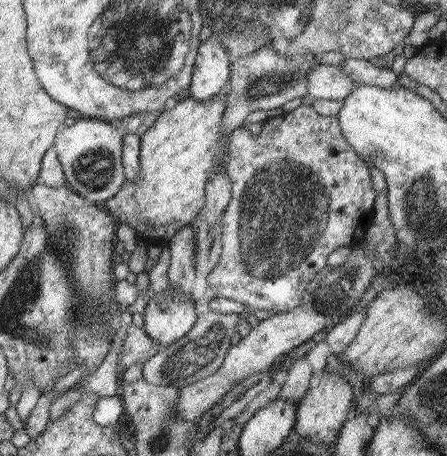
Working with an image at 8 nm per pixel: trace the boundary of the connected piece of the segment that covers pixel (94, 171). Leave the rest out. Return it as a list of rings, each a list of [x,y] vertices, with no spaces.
[[[77,118],[71,126],[63,126],[54,144],[67,186],[79,193],[87,202],[103,204],[121,190],[126,182],[122,165],[123,129],[112,126],[110,121]]]

